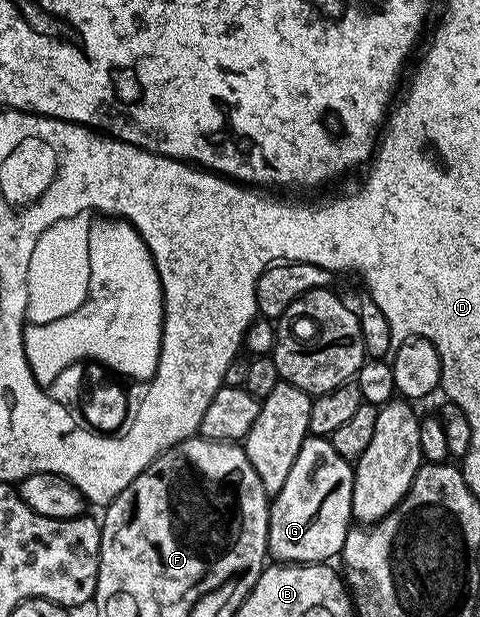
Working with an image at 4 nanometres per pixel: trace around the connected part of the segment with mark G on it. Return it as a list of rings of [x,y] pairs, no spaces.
[[[308,435],[304,440],[285,486],[270,501],[267,550],[270,559],[284,564],[321,564],[342,553],[343,543],[353,524],[352,461],[333,450],[330,439]]]

